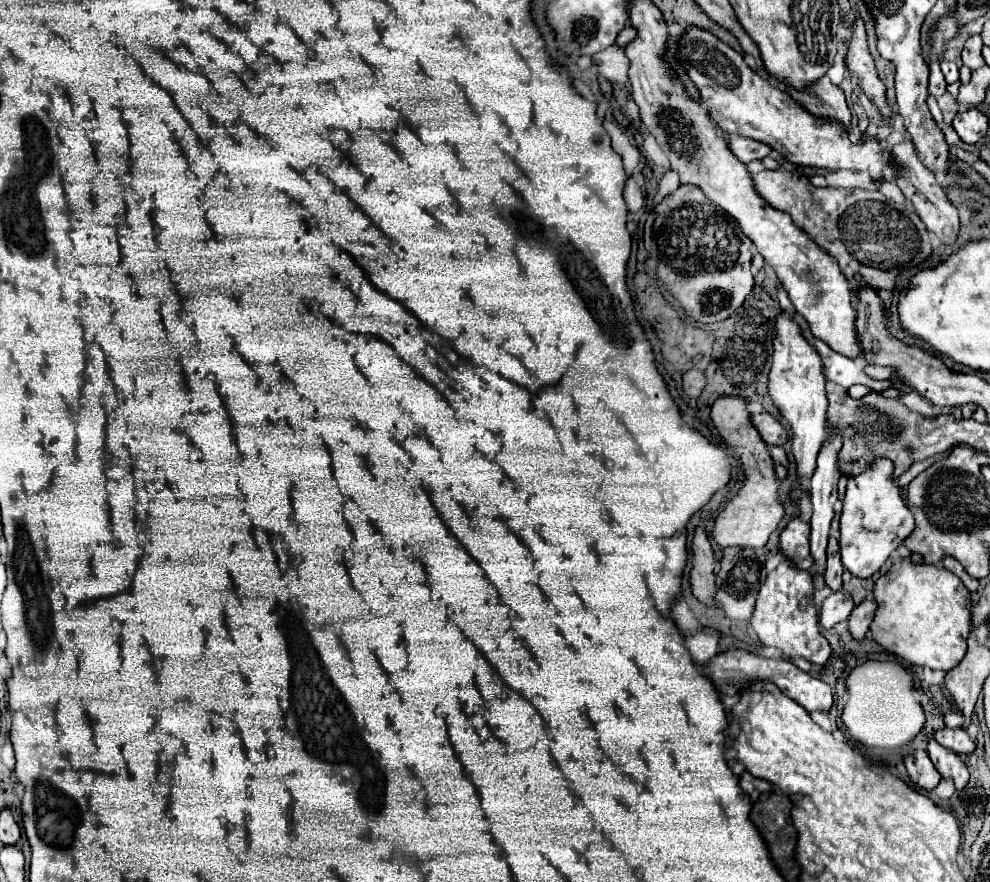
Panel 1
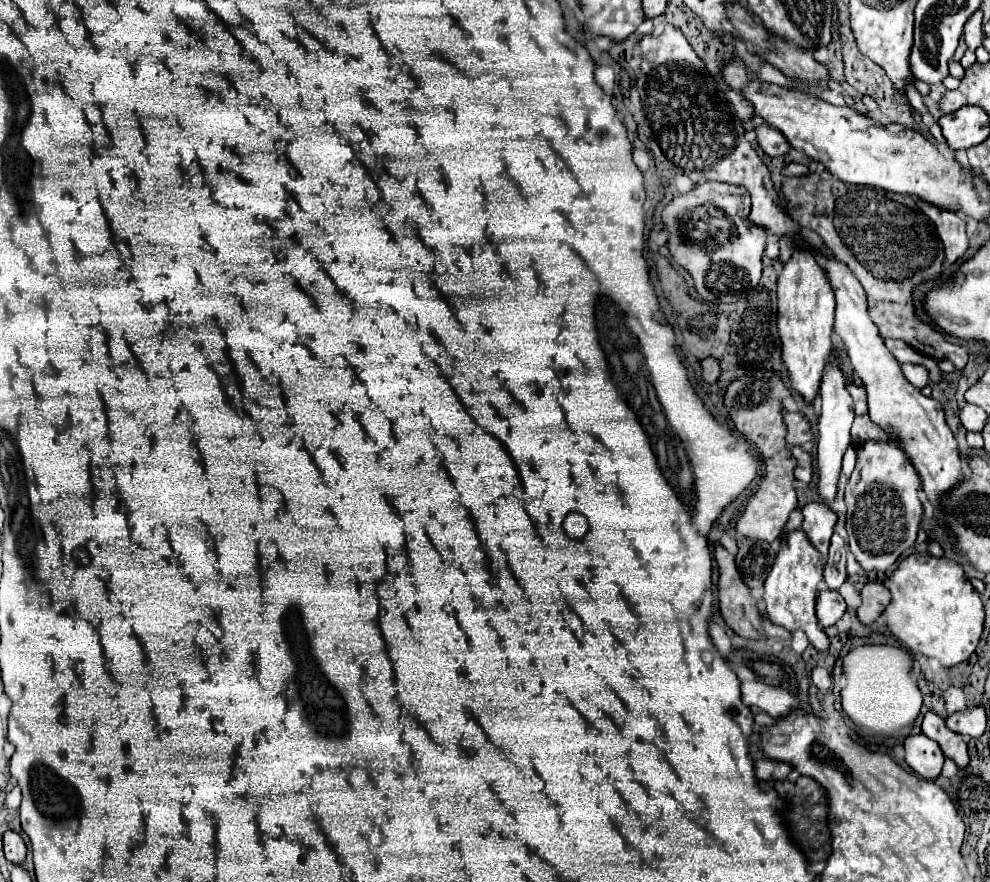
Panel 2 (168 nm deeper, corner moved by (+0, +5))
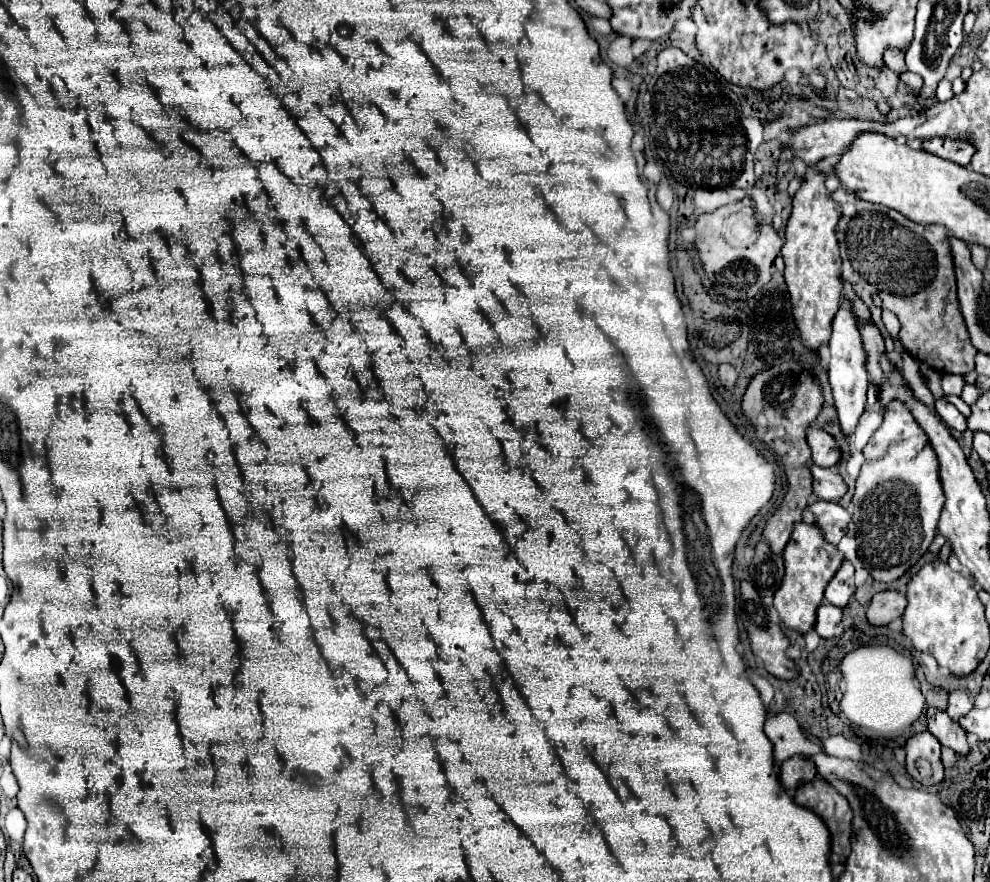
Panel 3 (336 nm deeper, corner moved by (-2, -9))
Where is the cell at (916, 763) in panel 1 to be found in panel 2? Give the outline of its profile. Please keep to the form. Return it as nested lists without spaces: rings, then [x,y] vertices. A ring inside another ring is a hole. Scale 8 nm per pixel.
[[[911,735],[905,739],[905,761],[907,765],[925,779],[935,779],[943,767],[943,751],[937,741],[931,741],[927,735]]]

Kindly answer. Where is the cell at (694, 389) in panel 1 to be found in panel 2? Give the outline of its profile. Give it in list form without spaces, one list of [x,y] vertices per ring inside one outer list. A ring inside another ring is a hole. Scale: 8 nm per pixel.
[[[709,357],[709,359],[705,359],[701,365],[703,365],[703,379],[705,379],[707,383],[715,383],[715,381],[719,379],[719,375],[721,375],[719,361],[717,361],[715,357]]]

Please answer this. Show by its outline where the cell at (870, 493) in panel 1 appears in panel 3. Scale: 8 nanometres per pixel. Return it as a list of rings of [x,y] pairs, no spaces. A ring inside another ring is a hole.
[[[897,401],[889,403],[889,407],[885,409],[885,419],[881,427],[873,433],[869,443],[865,445],[863,455],[865,463],[861,467],[861,475],[855,483],[855,495],[853,495],[853,507],[855,507],[853,523],[857,529],[857,545],[859,545],[857,555],[875,581],[891,583],[899,579],[911,565],[917,563],[917,559],[929,549],[935,537],[937,519],[945,501],[939,481],[939,463],[923,429],[917,425],[917,421],[905,409],[905,405]]]

